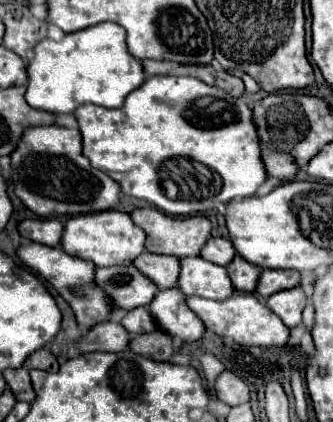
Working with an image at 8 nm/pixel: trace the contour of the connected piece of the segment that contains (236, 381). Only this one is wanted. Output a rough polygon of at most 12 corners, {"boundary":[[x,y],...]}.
{"boundary":[[224,370],[214,394],[228,406],[250,400],[250,390],[234,372]]}

